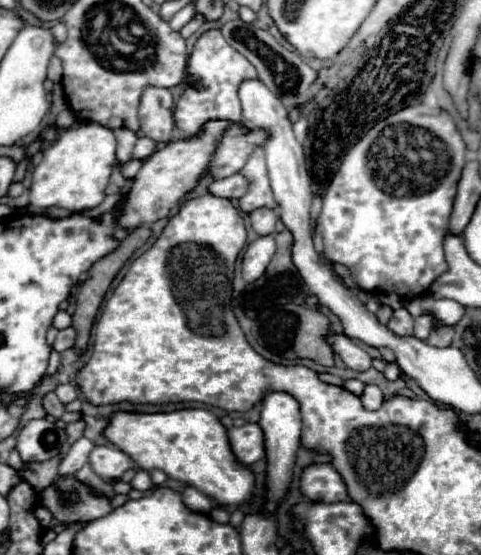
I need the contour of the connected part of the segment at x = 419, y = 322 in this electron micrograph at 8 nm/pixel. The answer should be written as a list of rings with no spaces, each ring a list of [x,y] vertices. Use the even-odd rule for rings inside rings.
[[[421,314],[421,316],[415,318],[415,336],[417,336],[417,338],[425,340],[425,338],[429,336],[431,328],[433,328],[433,318],[431,318],[431,314]]]

